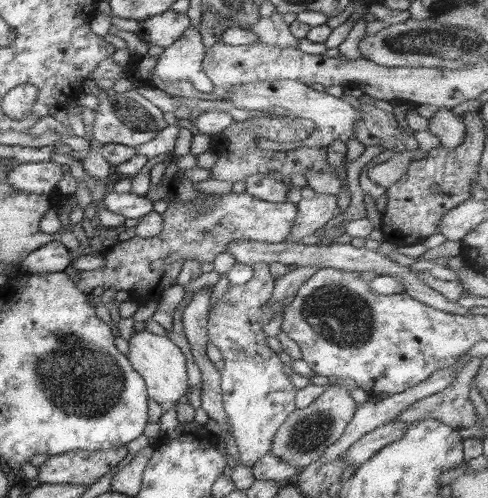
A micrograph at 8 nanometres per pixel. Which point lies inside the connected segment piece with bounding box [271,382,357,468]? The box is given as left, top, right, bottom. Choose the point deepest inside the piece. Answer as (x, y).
(306, 434)

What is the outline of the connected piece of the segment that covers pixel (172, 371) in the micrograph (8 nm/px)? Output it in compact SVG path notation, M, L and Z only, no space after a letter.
M147 330L141 332L133 332L131 338L127 340L129 344L129 352L127 352L127 360L131 364L131 368L143 378L145 388L147 388L147 398L157 402L159 406L169 406L175 404L187 386L187 358L185 354L181 354L181 350L165 336L157 336L151 334Z

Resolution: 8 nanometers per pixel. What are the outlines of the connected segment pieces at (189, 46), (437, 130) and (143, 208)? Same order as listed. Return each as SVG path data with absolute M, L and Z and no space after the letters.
M189 28L177 42L163 50L153 68L153 74L169 84L185 80L191 82L199 92L211 92L213 82L203 72L203 58L205 46L201 42L201 34Z
M437 110L429 118L429 134L437 136L443 148L457 148L465 140L465 124L451 110Z
M107 192L105 198L103 198L103 204L109 212L113 214L119 214L123 216L125 220L127 218L143 218L147 214L153 212L153 202L147 200L145 196L135 196L131 192L125 192L125 194L117 194L117 192Z

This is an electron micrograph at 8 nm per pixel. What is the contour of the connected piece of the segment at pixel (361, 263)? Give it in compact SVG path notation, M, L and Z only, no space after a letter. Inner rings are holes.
M235 238L227 244L225 252L233 254L235 262L241 262L245 266L253 266L257 262L263 262L263 264L271 264L271 262L279 262L279 264L295 264L297 268L299 266L309 266L309 264L319 264L323 268L335 268L335 270L343 270L343 272L353 272L353 274L359 274L359 272L373 272L375 276L389 276L389 278L397 278L401 284L403 284L403 294L431 306L431 308L437 308L441 312L449 312L449 314L455 314L455 316L471 316L469 308L463 308L461 304L449 304L439 292L435 292L433 288L425 286L421 280L417 280L417 272L411 272L411 268L407 266L399 266L395 264L393 260L389 260L387 256L381 256L373 250L365 250L365 248L353 248L351 244L331 244L331 246L303 246L303 244L289 244L287 240L285 242L279 242L279 244L267 244L267 242L257 242L257 240L245 240L245 238Z

